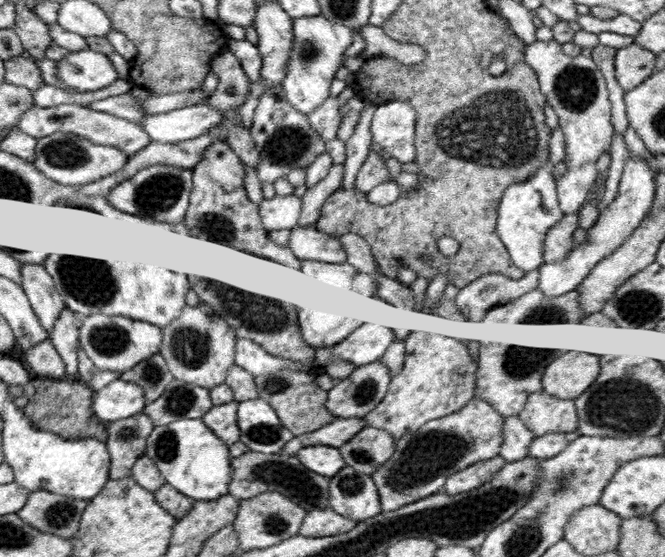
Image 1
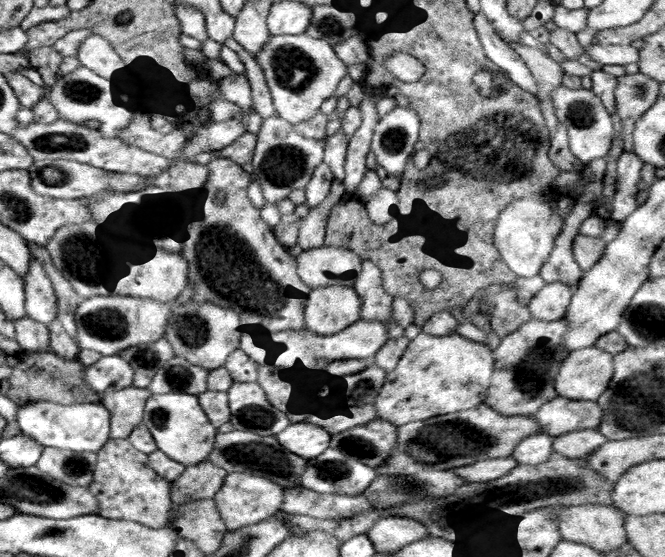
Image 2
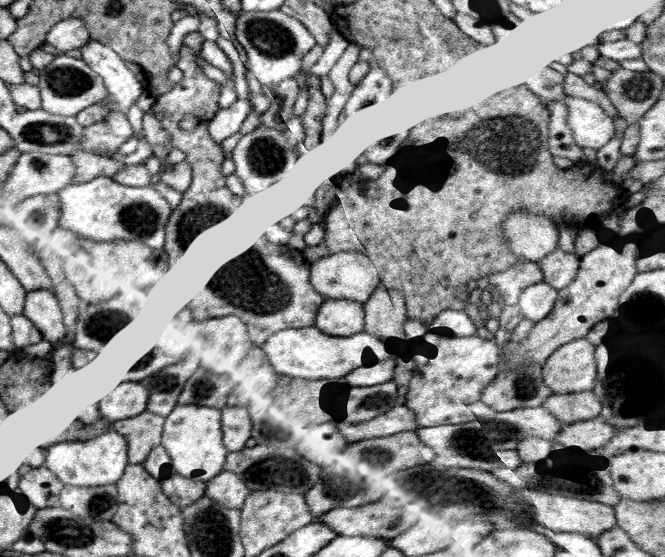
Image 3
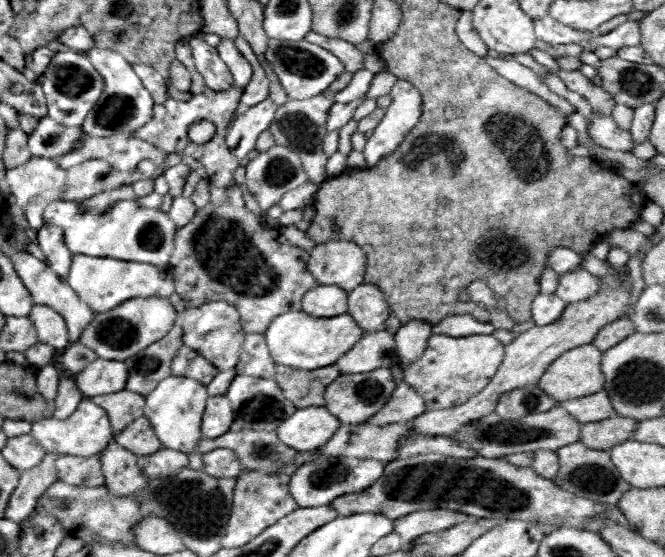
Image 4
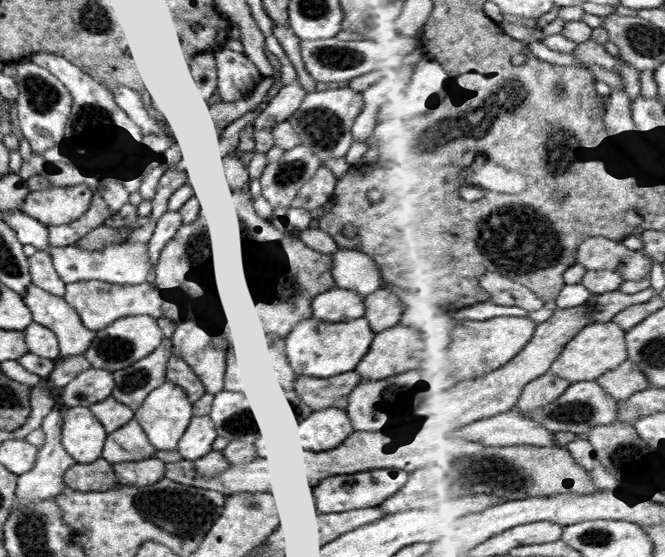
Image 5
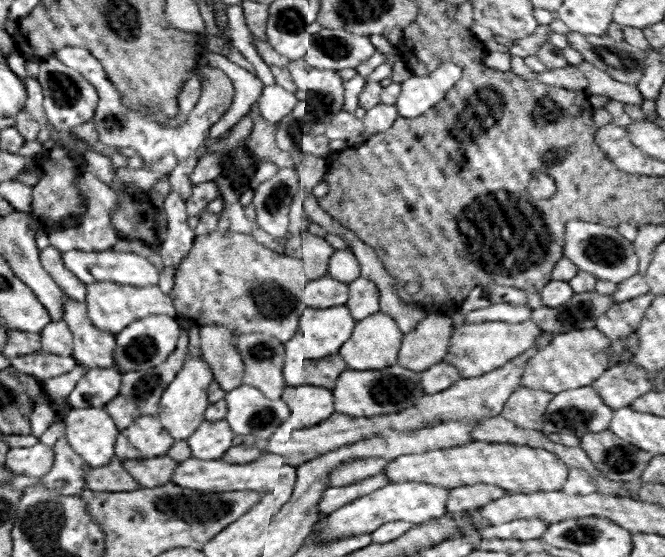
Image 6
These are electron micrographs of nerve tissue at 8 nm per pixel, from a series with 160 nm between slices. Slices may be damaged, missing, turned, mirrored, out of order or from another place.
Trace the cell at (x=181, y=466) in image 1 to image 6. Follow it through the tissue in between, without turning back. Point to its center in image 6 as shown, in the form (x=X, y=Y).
(x=183, y=406)

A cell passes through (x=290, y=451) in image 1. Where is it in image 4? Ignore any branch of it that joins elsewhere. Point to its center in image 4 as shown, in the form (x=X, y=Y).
(x=406, y=404)

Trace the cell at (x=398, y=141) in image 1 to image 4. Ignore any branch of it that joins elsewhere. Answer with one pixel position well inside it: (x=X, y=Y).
(x=406, y=108)

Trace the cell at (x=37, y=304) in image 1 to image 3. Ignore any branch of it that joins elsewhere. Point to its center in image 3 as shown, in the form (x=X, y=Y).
(x=42, y=308)

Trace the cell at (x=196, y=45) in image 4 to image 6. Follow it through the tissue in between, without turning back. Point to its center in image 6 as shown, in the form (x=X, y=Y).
(x=118, y=127)

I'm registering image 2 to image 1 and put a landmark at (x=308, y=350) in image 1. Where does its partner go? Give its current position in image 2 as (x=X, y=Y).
(x=307, y=340)

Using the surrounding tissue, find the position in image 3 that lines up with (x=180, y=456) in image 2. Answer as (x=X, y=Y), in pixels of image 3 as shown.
(x=200, y=482)

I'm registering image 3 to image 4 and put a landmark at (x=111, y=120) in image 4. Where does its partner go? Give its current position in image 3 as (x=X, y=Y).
(x=104, y=114)

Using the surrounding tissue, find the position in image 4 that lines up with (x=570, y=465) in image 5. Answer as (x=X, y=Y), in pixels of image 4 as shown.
(x=548, y=481)

